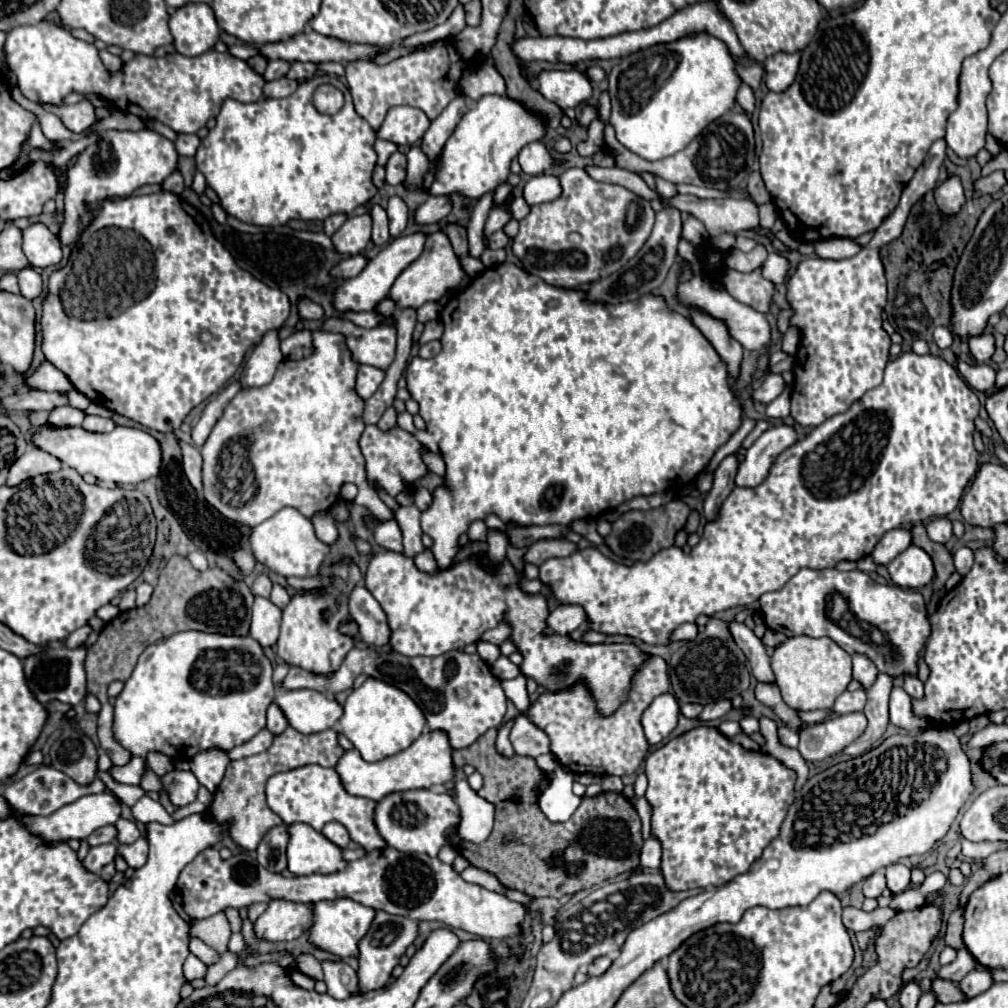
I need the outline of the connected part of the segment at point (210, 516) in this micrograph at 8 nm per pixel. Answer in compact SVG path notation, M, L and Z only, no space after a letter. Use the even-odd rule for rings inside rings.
M149 431L163 449L163 469L161 469L161 491L165 495L167 507L173 511L173 515L179 519L183 531L189 535L189 539L201 549L201 551L213 551L215 555L227 555L229 551L245 545L247 535L249 535L249 527L229 521L225 519L215 507L211 507L187 481L187 477L183 475L181 469L181 447L179 447L179 439L175 433L159 433L159 431Z

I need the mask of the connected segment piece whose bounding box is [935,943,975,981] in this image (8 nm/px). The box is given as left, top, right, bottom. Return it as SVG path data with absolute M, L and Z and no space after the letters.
M951 943L953 949L957 949L957 959L951 965L945 965L937 971L935 979L947 979L947 981L961 981L973 967L975 967L975 959L973 955L967 951L967 947L963 943Z

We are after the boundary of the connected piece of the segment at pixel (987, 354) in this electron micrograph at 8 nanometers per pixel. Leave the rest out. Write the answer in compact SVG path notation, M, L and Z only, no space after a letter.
M985 333L979 337L971 337L969 349L971 349L971 355L979 363L987 363L991 359L991 355L995 353L995 339L993 339L993 335L985 335Z

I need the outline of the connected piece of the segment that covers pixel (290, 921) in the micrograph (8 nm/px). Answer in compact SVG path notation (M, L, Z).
M275 899L269 909L255 921L255 937L265 941L297 939L311 925L311 905Z

